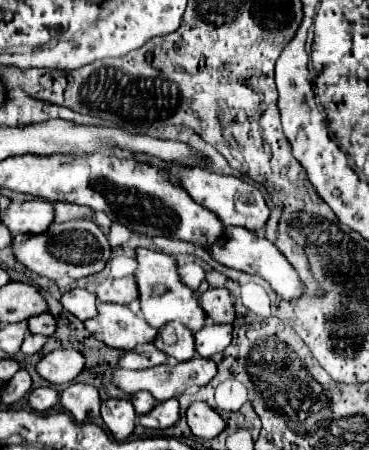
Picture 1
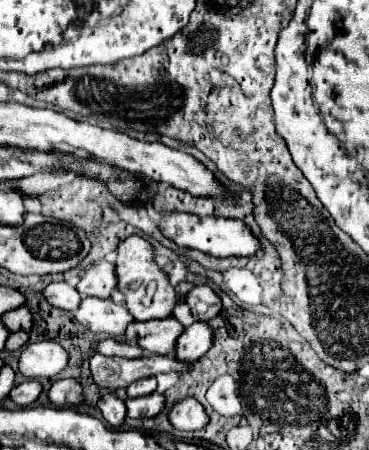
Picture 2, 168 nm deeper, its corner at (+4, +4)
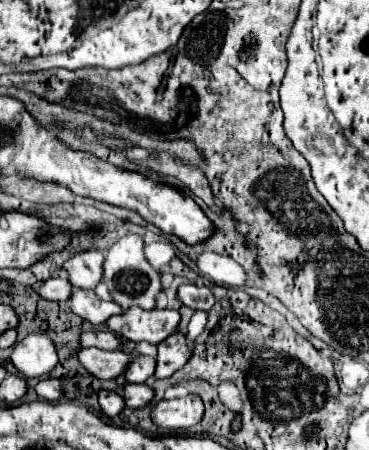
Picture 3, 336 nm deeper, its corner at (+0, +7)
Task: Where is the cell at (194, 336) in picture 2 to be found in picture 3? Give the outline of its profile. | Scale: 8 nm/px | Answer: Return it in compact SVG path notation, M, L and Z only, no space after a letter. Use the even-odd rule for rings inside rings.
M181 331L173 333L169 341L163 341L157 355L157 379L171 377L175 371L187 365L187 361L193 357L193 341L187 339Z

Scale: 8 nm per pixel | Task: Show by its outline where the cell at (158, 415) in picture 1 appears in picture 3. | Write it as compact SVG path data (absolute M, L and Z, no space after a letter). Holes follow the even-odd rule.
M125 385L125 405L131 407L131 409L141 409L141 407L147 407L153 397L155 397L155 391L153 387L149 385Z

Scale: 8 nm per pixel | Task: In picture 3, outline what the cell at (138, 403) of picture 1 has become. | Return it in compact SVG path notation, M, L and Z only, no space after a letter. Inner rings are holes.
M137 355L133 357L133 365L129 365L129 369L125 371L125 379L129 383L147 383L155 375L155 367L157 367L155 359Z

